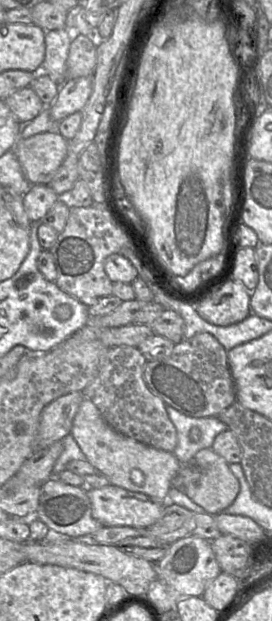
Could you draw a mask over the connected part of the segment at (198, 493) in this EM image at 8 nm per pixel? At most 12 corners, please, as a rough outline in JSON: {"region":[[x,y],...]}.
{"region":[[211,448],[180,466],[172,487],[215,516],[239,493]]}

